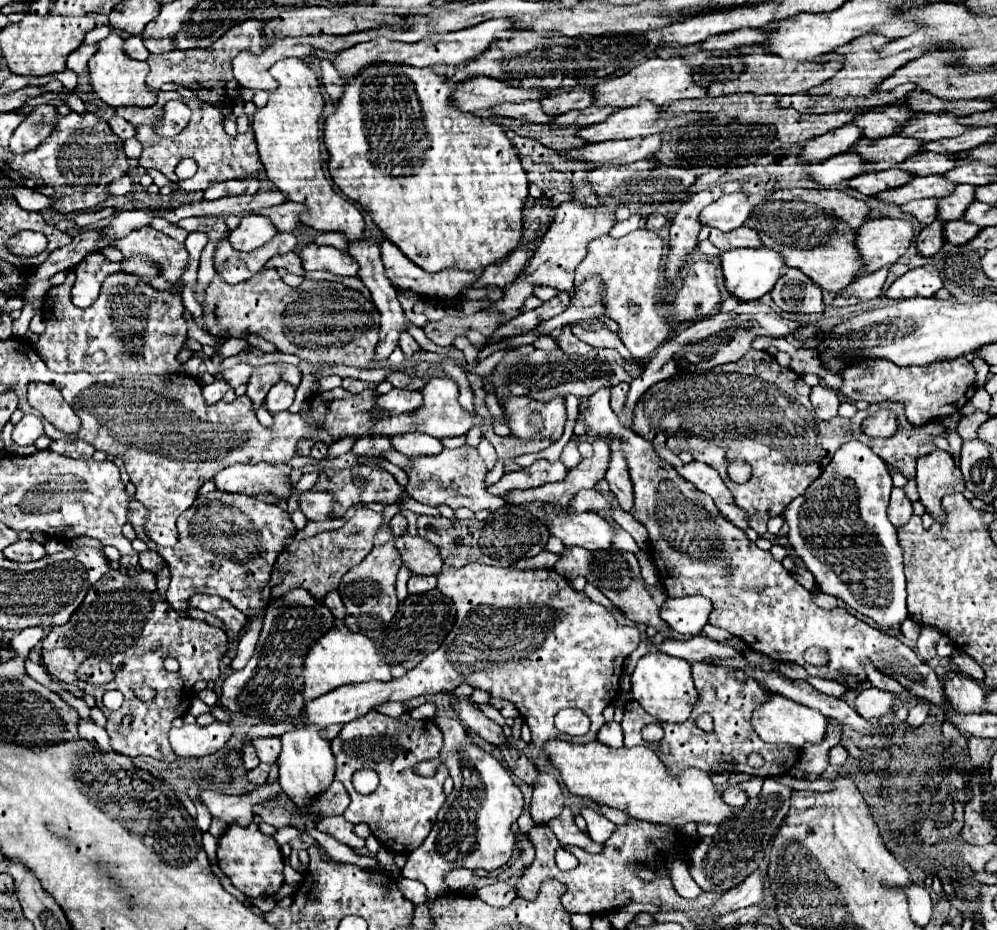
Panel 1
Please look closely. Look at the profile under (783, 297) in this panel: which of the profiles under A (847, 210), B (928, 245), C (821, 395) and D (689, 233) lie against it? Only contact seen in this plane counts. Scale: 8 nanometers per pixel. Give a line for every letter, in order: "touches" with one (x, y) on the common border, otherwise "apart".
A: touches (808, 276)
B: apart
C: apart
D: apart

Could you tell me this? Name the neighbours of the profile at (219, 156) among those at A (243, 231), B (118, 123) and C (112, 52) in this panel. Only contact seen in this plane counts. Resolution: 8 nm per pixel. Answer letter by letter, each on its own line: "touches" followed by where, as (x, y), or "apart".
A: apart
B: touches (128, 122)
C: touches (132, 105)

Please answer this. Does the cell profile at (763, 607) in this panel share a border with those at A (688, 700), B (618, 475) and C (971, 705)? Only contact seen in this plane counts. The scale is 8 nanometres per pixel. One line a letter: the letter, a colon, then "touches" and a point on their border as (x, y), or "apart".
A: apart
B: touches (627, 465)
C: touches (944, 695)

